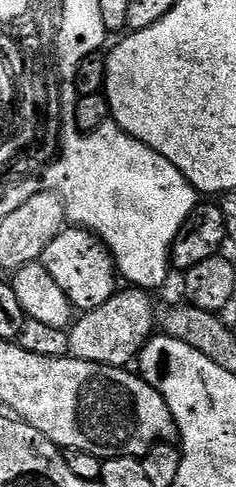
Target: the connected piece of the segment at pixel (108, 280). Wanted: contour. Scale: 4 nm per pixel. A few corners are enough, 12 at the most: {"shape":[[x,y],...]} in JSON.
{"shape":[[66,227],[39,262],[78,313],[118,291],[96,232]]}

